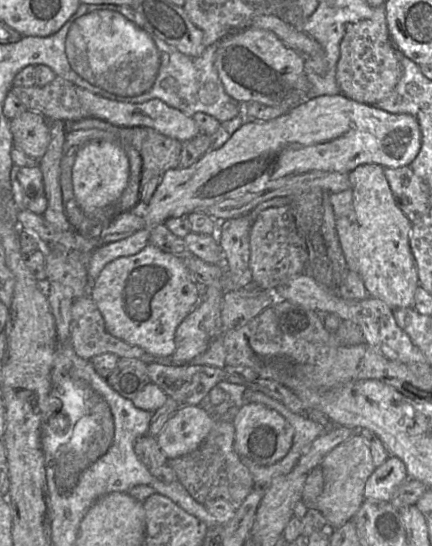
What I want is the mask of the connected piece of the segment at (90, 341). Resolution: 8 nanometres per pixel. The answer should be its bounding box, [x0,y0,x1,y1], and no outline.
[71,291,171,364]

